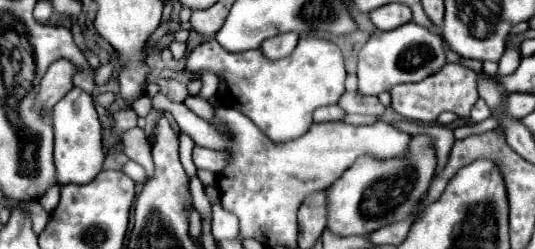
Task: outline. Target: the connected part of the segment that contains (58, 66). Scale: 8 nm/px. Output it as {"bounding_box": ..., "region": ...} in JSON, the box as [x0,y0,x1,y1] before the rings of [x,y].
{"bounding_box":[38,59,78,113],"region":[[[60,59],[60,61],[54,61],[44,79],[42,79],[42,85],[40,85],[40,93],[38,93],[38,105],[50,113],[52,107],[74,87],[72,83],[72,77],[76,75],[78,67],[74,63],[70,63],[68,59]]]}

